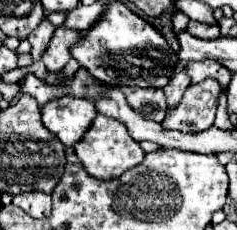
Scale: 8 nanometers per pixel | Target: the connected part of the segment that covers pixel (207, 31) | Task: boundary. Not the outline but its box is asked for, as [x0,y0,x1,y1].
[187,21,221,39]

